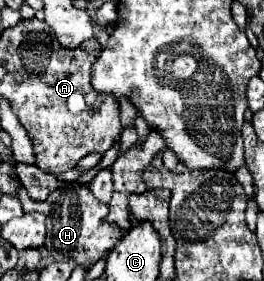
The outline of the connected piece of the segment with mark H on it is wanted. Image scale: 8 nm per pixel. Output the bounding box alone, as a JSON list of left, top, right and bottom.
[21,182,123,264]

